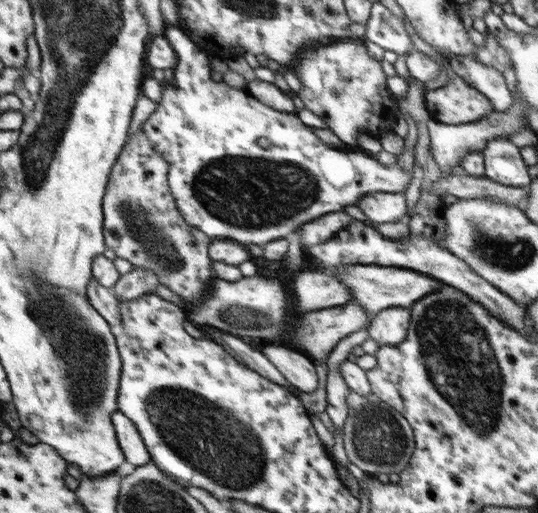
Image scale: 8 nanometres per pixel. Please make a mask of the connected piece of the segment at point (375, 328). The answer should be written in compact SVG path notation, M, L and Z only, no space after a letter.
M387 308L372 318L369 336L380 346L396 346L406 338L410 317L408 308Z

